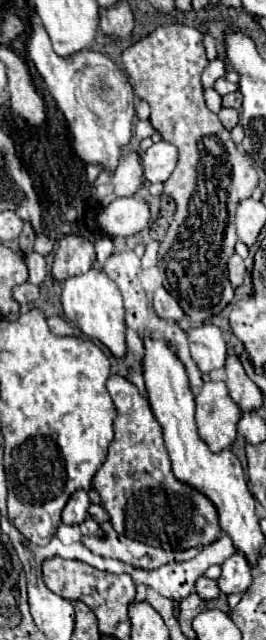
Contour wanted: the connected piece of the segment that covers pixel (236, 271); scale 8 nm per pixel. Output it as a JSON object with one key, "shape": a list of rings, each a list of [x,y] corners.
{"shape":[[[237,254],[231,256],[231,260],[229,260],[229,280],[231,280],[233,286],[241,286],[243,284],[245,272],[247,272],[247,268],[245,268],[243,260]]]}

